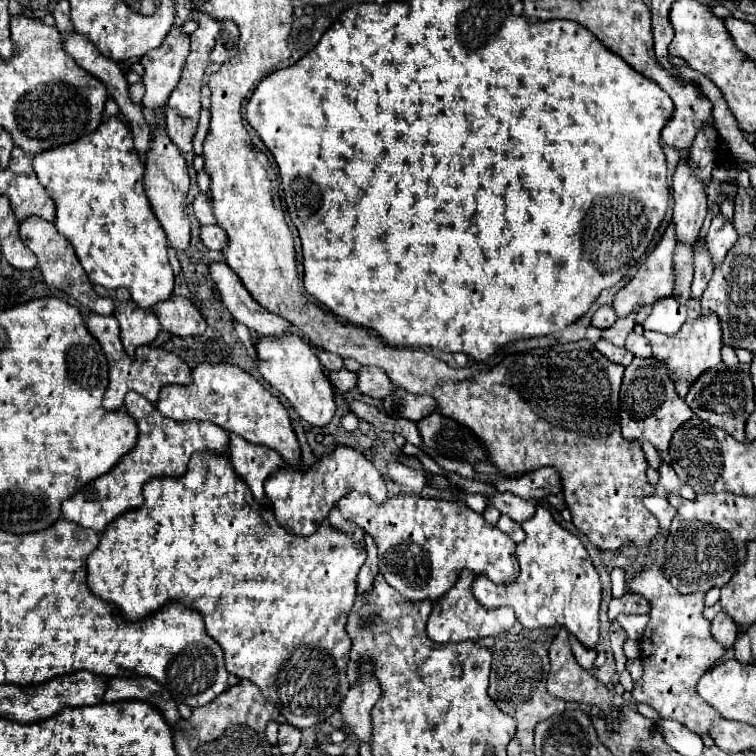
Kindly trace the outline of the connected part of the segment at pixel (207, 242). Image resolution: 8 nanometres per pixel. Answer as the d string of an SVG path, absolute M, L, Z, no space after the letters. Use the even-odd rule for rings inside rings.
M219 225L201 227L201 229L199 229L199 237L201 237L201 243L203 243L207 249L217 249L217 251L221 251L221 249L227 245L227 235L225 235L225 231L223 231Z

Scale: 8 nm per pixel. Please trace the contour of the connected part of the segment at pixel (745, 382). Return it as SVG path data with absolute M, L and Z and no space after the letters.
M721 365L719 369L711 369L707 373L703 373L689 389L687 393L687 405L691 407L691 411L705 423L723 429L725 433L729 433L731 437L735 437L737 441L745 441L745 423L747 417L753 413L755 409L755 393L753 393L753 383L751 383L751 375L745 367L741 367L739 371L729 369L725 365Z

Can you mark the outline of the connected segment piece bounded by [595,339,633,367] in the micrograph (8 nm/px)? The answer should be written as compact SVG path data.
M599 339L595 349L599 349L599 353L603 353L609 361L613 361L617 365L623 365L623 367L631 365L631 361L633 361L633 355L625 347L615 347L613 343L609 343L605 339Z

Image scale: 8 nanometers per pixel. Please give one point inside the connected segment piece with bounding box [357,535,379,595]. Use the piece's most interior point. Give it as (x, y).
(368, 572)

